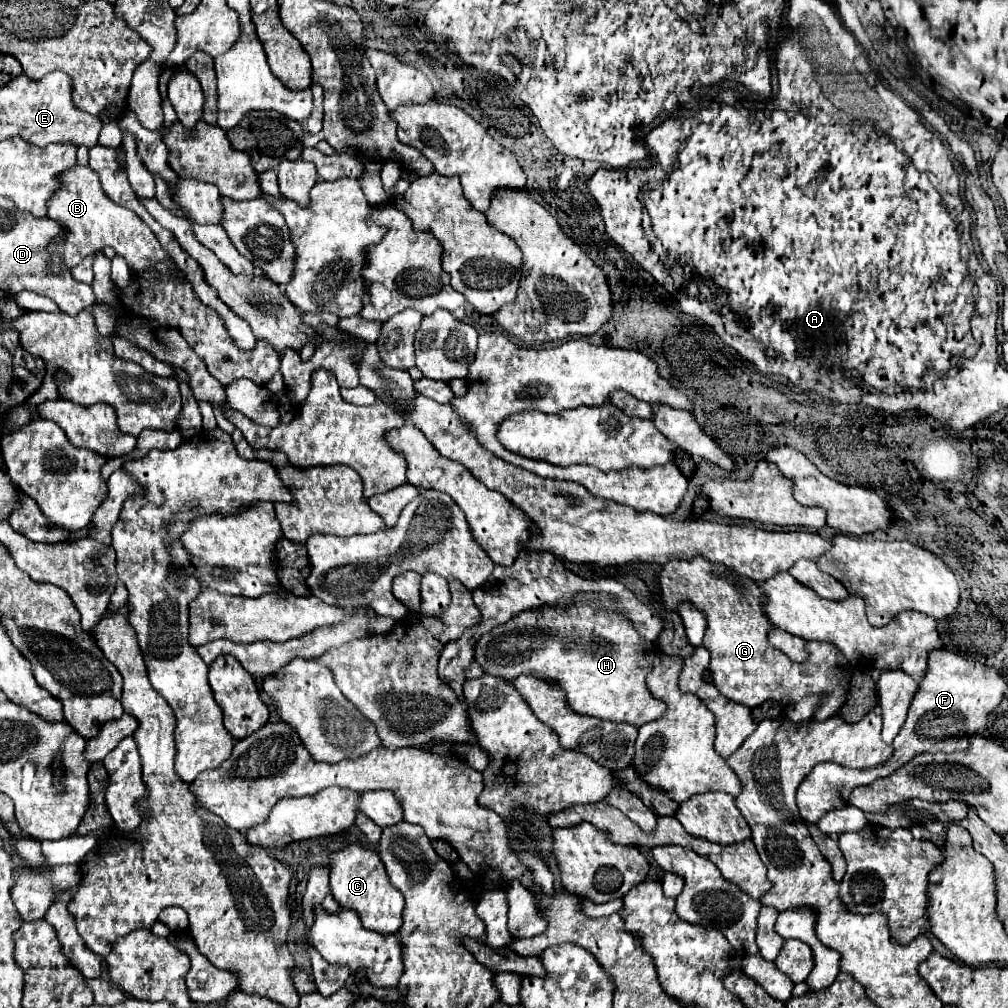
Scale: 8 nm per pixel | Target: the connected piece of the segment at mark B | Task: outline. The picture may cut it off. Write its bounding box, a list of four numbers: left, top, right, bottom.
[48,167,172,277]

